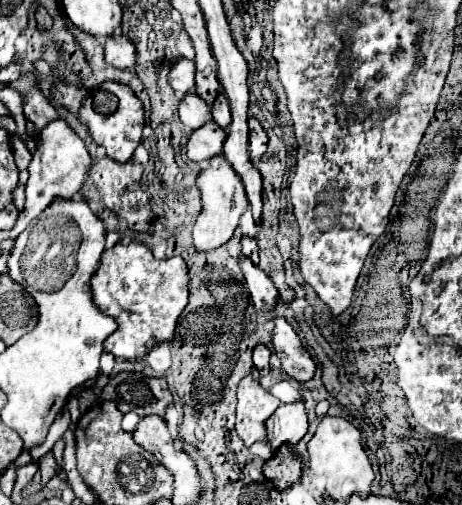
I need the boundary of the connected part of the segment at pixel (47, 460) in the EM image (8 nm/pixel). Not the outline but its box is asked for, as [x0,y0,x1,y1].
[40,453,56,487]

